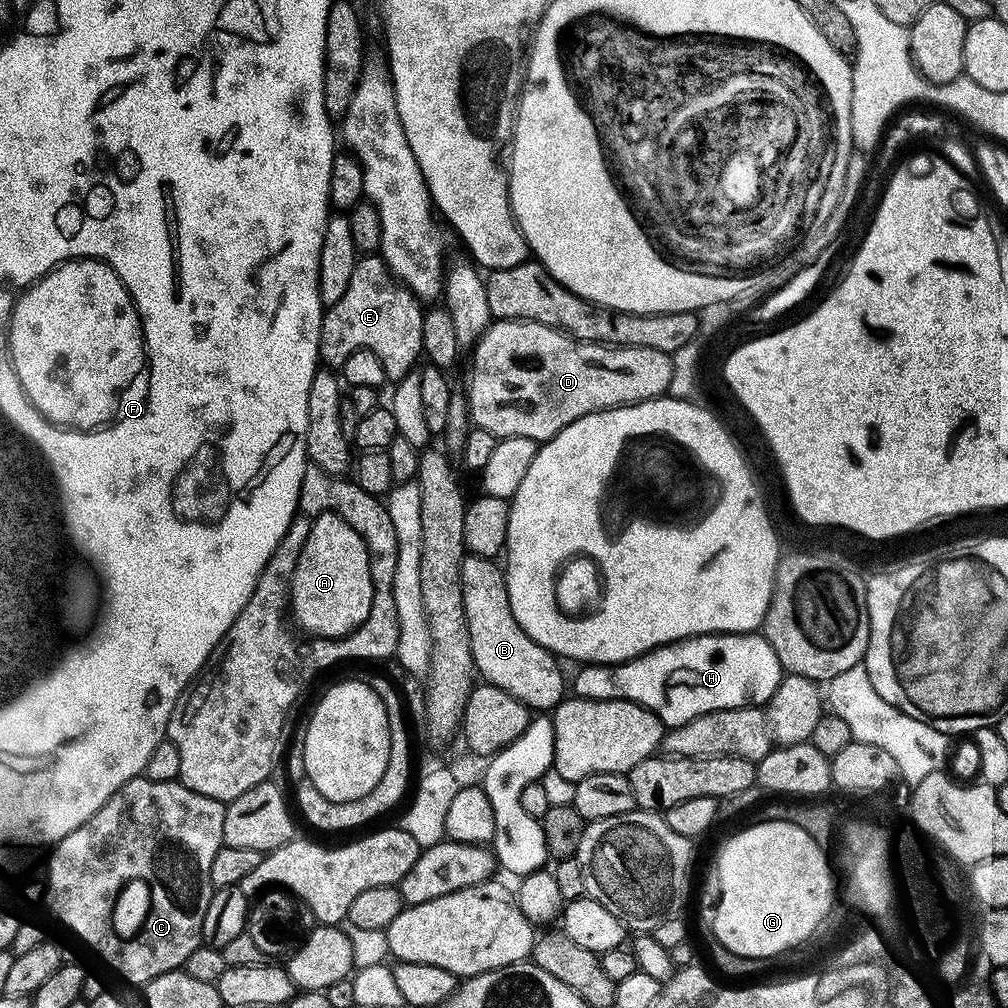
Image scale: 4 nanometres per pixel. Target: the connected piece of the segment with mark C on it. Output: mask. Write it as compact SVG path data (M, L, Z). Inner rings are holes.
M141 774L123 784L90 819L78 826L78 830L59 840L51 849L52 857L48 860L48 868L46 867L46 905L48 904L53 922L60 927L60 940L64 943L65 950L77 952L84 960L97 960L102 967L117 972L122 979L140 984L139 986L146 986L151 980L167 972L183 969L186 958L190 958L190 954L194 954L194 950L202 943L206 910L214 891L210 882L210 865L214 863L214 854L218 854L224 844L224 809L225 805L221 801L206 798L206 794L194 794L194 790L190 790L179 780L154 782Z

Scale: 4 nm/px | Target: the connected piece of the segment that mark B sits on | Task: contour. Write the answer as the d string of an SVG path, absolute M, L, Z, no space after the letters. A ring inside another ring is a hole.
M471 554L465 555L462 562L464 613L468 619L476 671L487 683L506 690L506 694L518 698L530 710L555 709L566 696L564 676L560 673L561 661L547 648L534 642L534 638L522 630L518 618L514 618L510 610L506 572L496 563L495 559Z

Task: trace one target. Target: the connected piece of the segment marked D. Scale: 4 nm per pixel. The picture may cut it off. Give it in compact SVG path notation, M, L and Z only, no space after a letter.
M501 320L489 324L480 339L476 341L472 352L472 365L468 368L468 392L466 399L468 402L468 415L471 423L482 430L490 430L497 438L505 436L517 436L518 438L530 438L537 442L543 442L554 438L570 422L582 418L591 412L600 412L603 408L618 408L622 404L641 404L644 400L654 400L663 397L670 386L672 377L672 358L669 353L662 350L646 350L645 348L617 348L607 344L585 344L583 340L574 340L571 336L566 336L554 328L547 328L538 322L529 320Z

